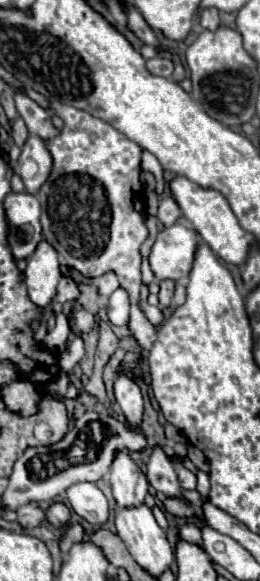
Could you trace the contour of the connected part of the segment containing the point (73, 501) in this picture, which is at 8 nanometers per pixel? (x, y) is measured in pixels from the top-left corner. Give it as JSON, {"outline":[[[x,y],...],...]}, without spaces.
{"outline":[[[78,482],[66,490],[72,510],[94,526],[102,526],[108,520],[108,500],[92,482]]]}

